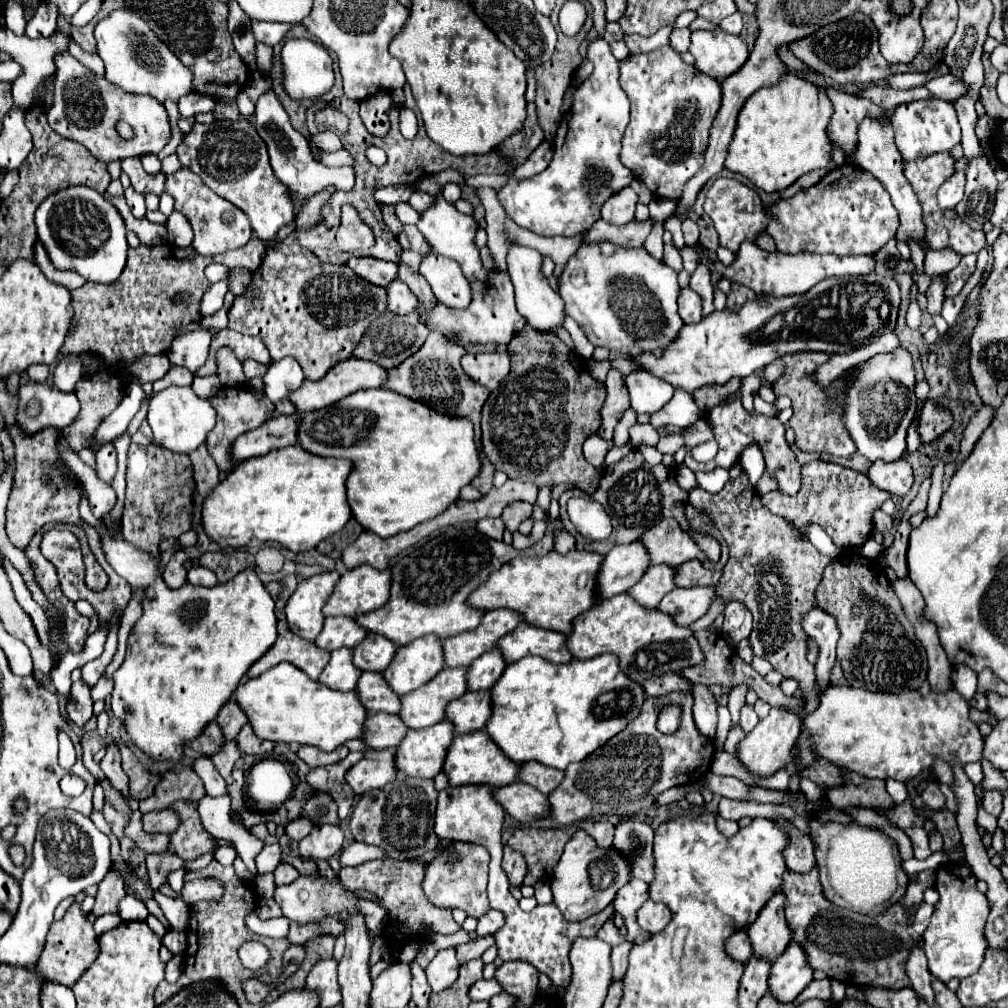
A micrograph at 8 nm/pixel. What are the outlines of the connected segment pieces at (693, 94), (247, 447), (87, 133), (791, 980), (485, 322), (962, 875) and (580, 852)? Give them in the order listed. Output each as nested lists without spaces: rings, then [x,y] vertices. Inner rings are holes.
[[[669,46],[631,56],[621,64],[619,82],[631,100],[631,120],[623,136],[621,162],[655,196],[679,200],[683,186],[703,166],[709,130],[721,106],[721,84],[685,64]]]
[[[299,414],[291,416],[275,416],[267,420],[263,426],[243,432],[235,444],[233,444],[233,456],[237,460],[247,460],[253,456],[263,456],[269,450],[279,450],[285,446],[293,446],[297,442],[297,430],[299,430]]]
[[[61,54],[59,58],[55,58],[55,64],[57,64],[57,72],[55,72],[55,78],[57,78],[55,80],[55,100],[53,100],[51,110],[47,112],[47,120],[49,120],[49,126],[59,136],[83,144],[95,158],[101,158],[103,162],[111,162],[111,158],[123,160],[123,158],[129,158],[129,156],[157,154],[171,140],[171,128],[169,128],[167,110],[155,98],[145,96],[145,94],[129,94],[129,92],[121,90],[119,86],[113,86],[103,76],[91,74],[91,70],[87,70],[83,64],[79,64],[71,54]],[[119,120],[127,122],[133,128],[133,138],[131,140],[125,140],[125,138],[119,136],[119,132],[115,128],[115,124]]]
[[[791,942],[787,950],[773,962],[769,976],[769,992],[779,1002],[791,1002],[813,980],[813,968],[799,942]]]
[[[437,194],[437,202],[419,214],[419,222],[415,226],[429,240],[435,254],[443,254],[447,258],[457,260],[457,264],[461,266],[461,270],[471,286],[471,304],[463,310],[449,308],[443,302],[435,302],[435,306],[425,308],[425,304],[419,302],[419,306],[415,310],[419,312],[421,322],[429,330],[437,330],[449,344],[459,344],[465,348],[473,346],[473,344],[487,344],[487,342],[509,344],[513,334],[519,332],[527,324],[527,320],[515,308],[513,286],[511,286],[509,274],[501,272],[497,268],[487,270],[481,264],[479,248],[475,244],[475,232],[479,228],[475,218],[461,214],[453,204],[447,204],[443,200],[443,196]]]
[[[965,862],[937,870],[935,888],[941,898],[935,904],[931,924],[923,934],[923,950],[927,954],[931,974],[943,982],[949,982],[951,978],[961,980],[967,978],[967,974],[975,974],[985,958],[987,940],[983,930],[989,914],[989,902],[987,896],[977,890],[977,878]]]
[[[577,832],[565,846],[565,852],[561,854],[561,860],[557,862],[553,870],[551,880],[551,892],[553,892],[553,904],[561,910],[561,914],[569,922],[579,922],[589,918],[591,914],[597,914],[605,906],[609,906],[621,886],[629,882],[627,878],[627,862],[615,854],[615,850],[599,850],[589,834]]]

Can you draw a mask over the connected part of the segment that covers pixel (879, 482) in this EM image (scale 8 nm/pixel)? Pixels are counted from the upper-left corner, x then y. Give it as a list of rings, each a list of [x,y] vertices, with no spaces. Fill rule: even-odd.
[[[897,458],[893,462],[875,460],[867,476],[877,488],[887,490],[893,496],[905,496],[913,484],[913,472],[905,458]]]

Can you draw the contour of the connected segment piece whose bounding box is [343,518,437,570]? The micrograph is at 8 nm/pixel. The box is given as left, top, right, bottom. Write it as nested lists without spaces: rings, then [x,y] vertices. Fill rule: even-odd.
[[[437,518],[431,522],[423,522],[423,526],[415,526],[415,530],[407,530],[403,534],[395,534],[395,538],[385,538],[385,540],[379,538],[377,534],[371,534],[371,530],[363,530],[359,538],[343,550],[343,562],[347,568],[371,564],[377,570],[385,570],[393,556],[417,544],[421,538],[429,536],[435,528],[437,528]]]

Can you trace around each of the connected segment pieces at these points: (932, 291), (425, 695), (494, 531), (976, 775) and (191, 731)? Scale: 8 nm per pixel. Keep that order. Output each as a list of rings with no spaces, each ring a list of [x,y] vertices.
[[[937,276],[933,278],[933,284],[929,286],[929,290],[927,290],[925,296],[927,296],[927,312],[929,312],[931,316],[941,314],[941,308],[943,308],[945,296],[943,296],[943,282],[939,282]]]
[[[467,666],[443,668],[427,686],[401,696],[399,716],[409,728],[427,728],[441,722],[445,706],[467,692]]]
[[[483,518],[483,520],[477,522],[477,530],[483,532],[483,534],[487,534],[489,538],[503,540],[503,530],[505,530],[505,526],[503,526],[501,518]]]
[[[971,762],[971,764],[965,764],[965,772],[969,776],[969,780],[973,784],[979,784],[983,780],[983,770],[981,770],[981,762]]]
[[[107,534],[101,542],[113,570],[133,588],[143,586],[147,590],[143,600],[143,616],[135,622],[129,634],[127,654],[121,668],[113,674],[115,688],[111,694],[111,710],[127,726],[131,742],[149,758],[179,762],[183,758],[185,744],[199,738],[205,726],[217,718],[221,706],[235,694],[239,682],[251,668],[251,662],[257,662],[273,646],[277,638],[273,598],[253,568],[247,568],[233,580],[213,588],[185,584],[183,588],[171,590],[165,586],[163,578],[157,576],[159,558],[155,560],[147,556],[147,552],[133,548],[121,534],[117,538]]]

